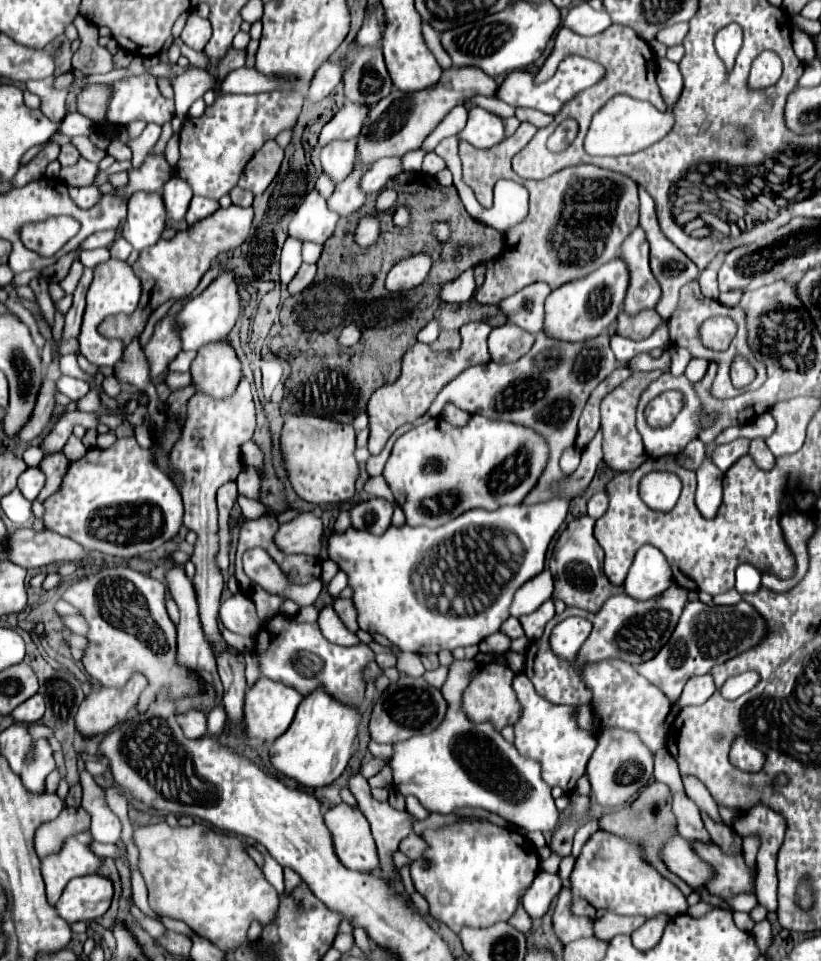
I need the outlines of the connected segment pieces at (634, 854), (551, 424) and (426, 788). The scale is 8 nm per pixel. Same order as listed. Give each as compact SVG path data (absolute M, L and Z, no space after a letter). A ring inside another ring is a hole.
M596 831L582 847L582 855L576 859L570 883L570 911L592 921L600 919L604 913L644 915L646 919L650 919L658 913L674 917L688 911L686 897L676 885L666 881L652 865L642 861L640 853L634 847L626 845L620 837L606 831Z
M540 331L536 335L534 347L524 357L520 357L520 361L490 361L486 365L474 365L462 371L438 393L430 409L416 423L424 423L432 417L438 417L442 409L448 403L452 403L468 413L482 413L490 419L530 425L532 429L538 429L538 433L546 435L546 441L550 441L550 461L544 477L530 491L524 503L532 505L548 501L548 497L556 497L558 493L570 493L572 497L576 497L582 491L582 487L574 483L576 477L564 477L560 473L558 459L566 447L574 445L576 425L590 393L618 367L618 361L610 349L610 337L610 331L602 331L594 339L570 343Z
M476 659L468 661L452 661L446 683L442 685L442 695L448 701L448 713L446 721L442 721L440 729L436 729L430 735L418 735L410 737L406 741L400 741L394 745L394 755L388 761L392 767L392 777L394 777L394 789L408 797L414 795L418 801L430 811L430 813L454 813L460 807L474 807L474 809L486 809L490 813L500 815L508 823L522 827L526 831L554 831L558 825L558 809L554 805L554 799L550 795L550 785L542 779L540 775L540 763L530 757L522 757L518 749L508 743L500 731L494 729L490 721L474 723L464 711L462 711L462 693L470 683L472 671L478 667Z

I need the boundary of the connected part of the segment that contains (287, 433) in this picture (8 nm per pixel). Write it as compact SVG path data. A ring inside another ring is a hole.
M286 415L282 429L284 467L294 491L308 503L342 503L352 499L360 467L354 457L356 431L352 425L314 415Z

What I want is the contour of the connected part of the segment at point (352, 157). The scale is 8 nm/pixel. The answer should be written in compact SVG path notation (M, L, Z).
M332 141L332 145L326 145L320 153L322 159L322 169L324 173L338 185L342 183L352 171L354 171L354 163L356 163L356 149L354 149L354 141L346 141L346 143L338 143Z

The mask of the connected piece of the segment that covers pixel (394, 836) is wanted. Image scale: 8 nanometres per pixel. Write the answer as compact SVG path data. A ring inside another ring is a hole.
M356 773L350 777L348 783L352 795L358 801L360 811L366 815L372 827L372 835L378 847L378 857L380 857L380 867L384 877L392 877L396 867L392 865L392 851L398 849L398 843L408 837L412 831L412 817L406 811L394 809L390 803L380 803L370 795L370 785L368 781Z

